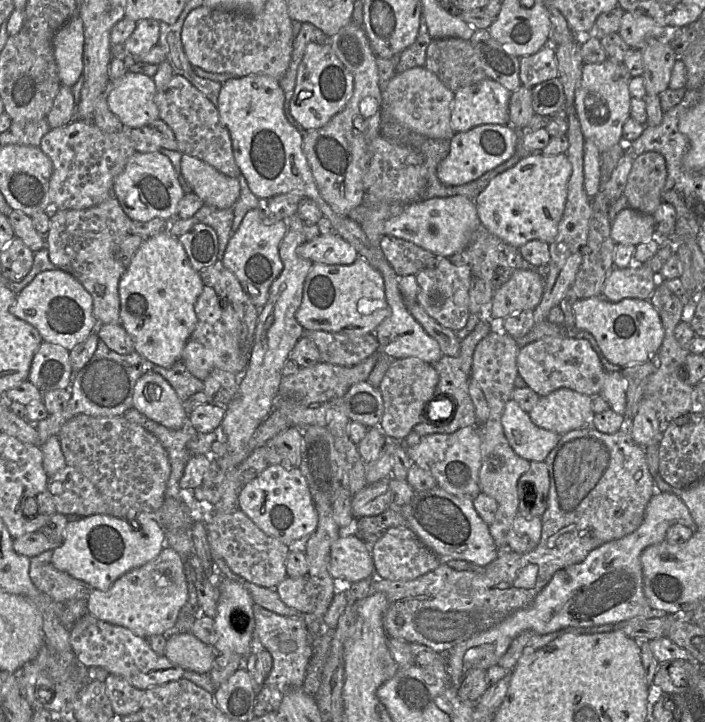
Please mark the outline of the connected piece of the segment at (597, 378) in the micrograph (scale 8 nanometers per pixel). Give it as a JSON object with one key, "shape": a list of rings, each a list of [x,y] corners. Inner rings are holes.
{"shape":[[[547,336],[519,349],[517,370],[527,386],[540,397],[560,388],[587,396],[600,395],[607,371],[587,340],[568,336]]]}

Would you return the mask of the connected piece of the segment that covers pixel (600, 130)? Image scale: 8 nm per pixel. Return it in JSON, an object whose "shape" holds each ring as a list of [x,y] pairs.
{"shape":[[[608,58],[602,63],[584,63],[580,83],[575,91],[574,107],[584,139],[592,140],[601,153],[622,140],[623,125],[630,117],[631,95],[629,81],[632,78],[623,61]]]}

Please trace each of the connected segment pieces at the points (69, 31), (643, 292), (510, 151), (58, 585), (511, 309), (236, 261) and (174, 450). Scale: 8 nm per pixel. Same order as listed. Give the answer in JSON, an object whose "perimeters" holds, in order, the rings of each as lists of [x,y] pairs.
{"perimeters":[[[[79,13],[55,33],[52,43],[59,80],[73,87],[84,69],[84,27]]],[[[632,264],[625,269],[613,267],[601,297],[612,303],[623,299],[650,300],[657,285],[658,275],[644,264]]],[[[485,124],[457,132],[450,139],[448,155],[437,167],[437,177],[447,186],[458,186],[476,180],[512,157],[516,152],[517,141],[517,130],[510,124]]],[[[44,551],[30,558],[29,577],[33,584],[55,602],[64,604],[70,600],[87,599],[91,588],[52,564],[53,551]]],[[[516,270],[510,279],[493,293],[493,319],[504,319],[525,310],[535,310],[542,300],[544,289],[544,270]]],[[[262,204],[262,208],[257,207],[245,214],[226,247],[223,257],[224,267],[236,276],[253,304],[259,309],[267,303],[270,287],[283,269],[279,247],[287,229],[287,221],[272,221],[265,215]]],[[[135,408],[124,412],[123,416],[154,434],[166,450],[171,466],[170,476],[167,482],[165,495],[181,499],[179,481],[183,475],[185,465],[191,454],[188,451],[188,443],[198,433],[191,423],[180,429],[167,428],[140,413]]]]}

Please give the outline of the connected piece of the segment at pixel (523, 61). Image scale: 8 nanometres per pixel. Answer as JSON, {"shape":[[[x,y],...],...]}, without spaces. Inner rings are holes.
{"shape":[[[548,43],[536,53],[520,57],[519,76],[521,84],[529,88],[558,77],[555,47]]]}

